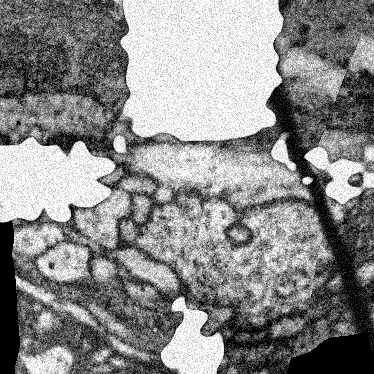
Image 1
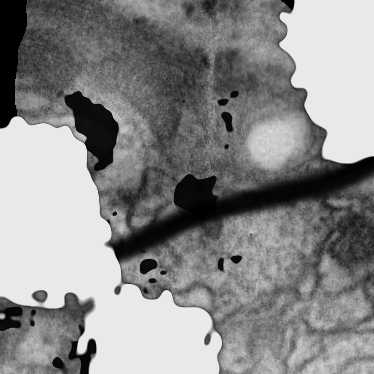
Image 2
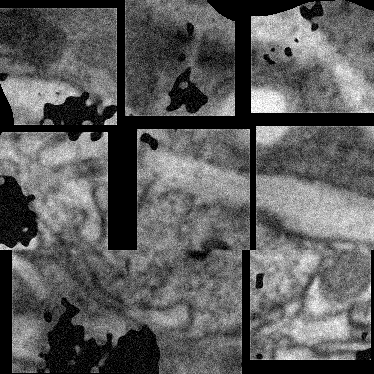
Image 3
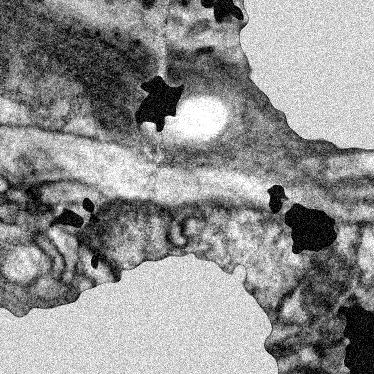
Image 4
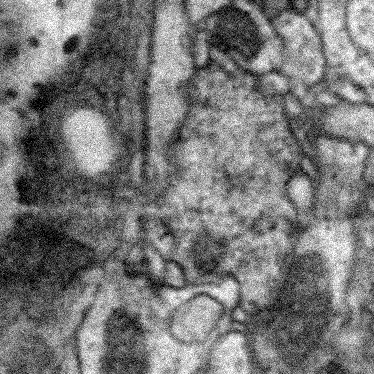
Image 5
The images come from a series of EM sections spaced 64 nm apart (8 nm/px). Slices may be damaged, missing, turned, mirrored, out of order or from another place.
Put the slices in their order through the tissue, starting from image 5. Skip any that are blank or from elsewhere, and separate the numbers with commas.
5, 2, 3, 1, 4

